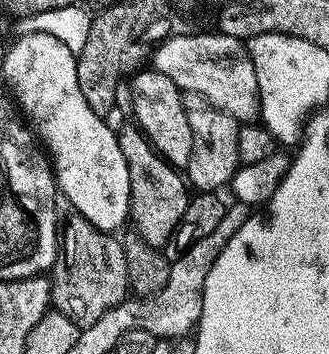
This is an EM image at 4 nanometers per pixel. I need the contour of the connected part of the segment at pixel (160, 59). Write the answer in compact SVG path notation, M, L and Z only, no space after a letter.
M212 33L212 35L172 35L164 39L153 51L154 70L165 73L169 81L178 85L184 93L194 93L208 99L218 111L231 115L240 121L251 121L259 115L259 90L257 89L257 73L253 69L251 54L247 52L247 43L242 39L234 39L228 35Z

